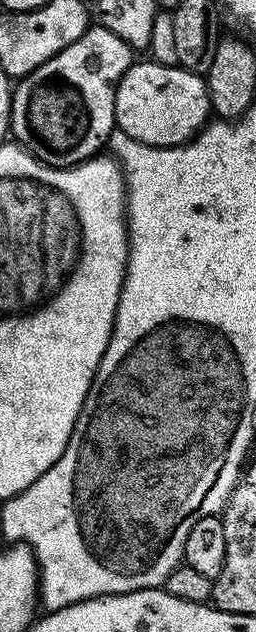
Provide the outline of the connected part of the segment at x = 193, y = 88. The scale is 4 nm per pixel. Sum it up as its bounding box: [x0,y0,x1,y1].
[115,60,211,146]

